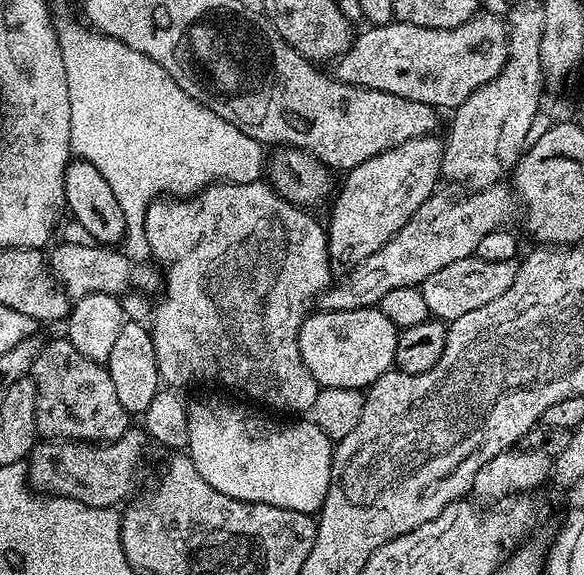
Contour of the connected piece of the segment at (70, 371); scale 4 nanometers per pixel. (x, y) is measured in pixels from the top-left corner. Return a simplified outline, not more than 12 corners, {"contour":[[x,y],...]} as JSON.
{"contour":[[65,337],[34,361],[43,439],[114,442],[131,425],[103,363]]}

